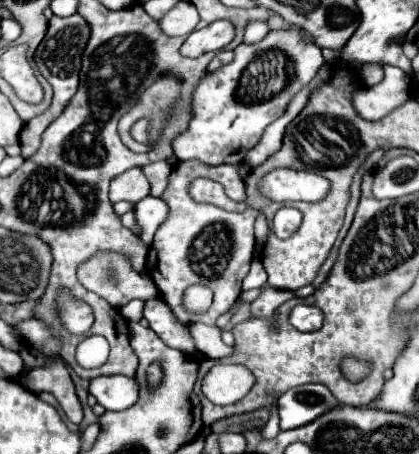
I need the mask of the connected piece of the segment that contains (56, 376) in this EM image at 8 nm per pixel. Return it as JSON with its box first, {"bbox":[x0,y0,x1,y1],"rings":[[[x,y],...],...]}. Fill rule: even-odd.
{"bbox":[20,362,82,424],"rings":[[[54,362],[44,370],[30,370],[20,374],[20,382],[24,388],[32,392],[50,392],[60,402],[62,410],[66,412],[68,420],[74,424],[82,422],[82,406],[78,402],[74,382],[64,362]]]}

